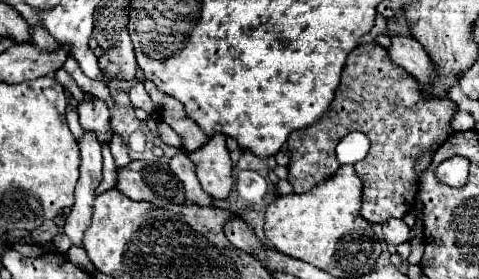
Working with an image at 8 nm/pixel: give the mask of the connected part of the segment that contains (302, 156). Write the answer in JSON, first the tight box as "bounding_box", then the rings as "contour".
{"bounding_box":[287,43,457,223],"contour":[[[377,43],[359,45],[347,57],[329,111],[317,123],[289,135],[287,151],[291,161],[287,179],[295,193],[307,193],[339,169],[335,145],[341,137],[349,131],[363,131],[371,139],[371,149],[363,161],[355,163],[355,171],[363,181],[361,213],[371,223],[405,217],[415,207],[417,157],[435,151],[453,133],[451,121],[457,111],[457,103],[447,97],[425,97],[415,77],[395,65],[385,47]]]}

